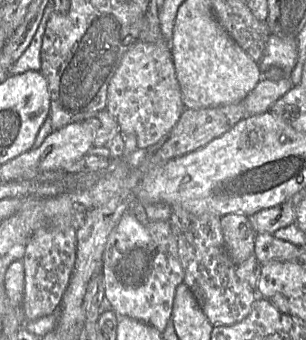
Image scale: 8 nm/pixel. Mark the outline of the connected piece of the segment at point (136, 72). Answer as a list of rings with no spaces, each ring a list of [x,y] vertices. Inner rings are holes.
[[[139,40],[125,52],[109,83],[106,108],[84,121],[94,128],[95,147],[104,146],[117,131],[121,131],[134,134],[138,148],[146,149],[170,132],[184,110],[170,46],[165,40]]]

